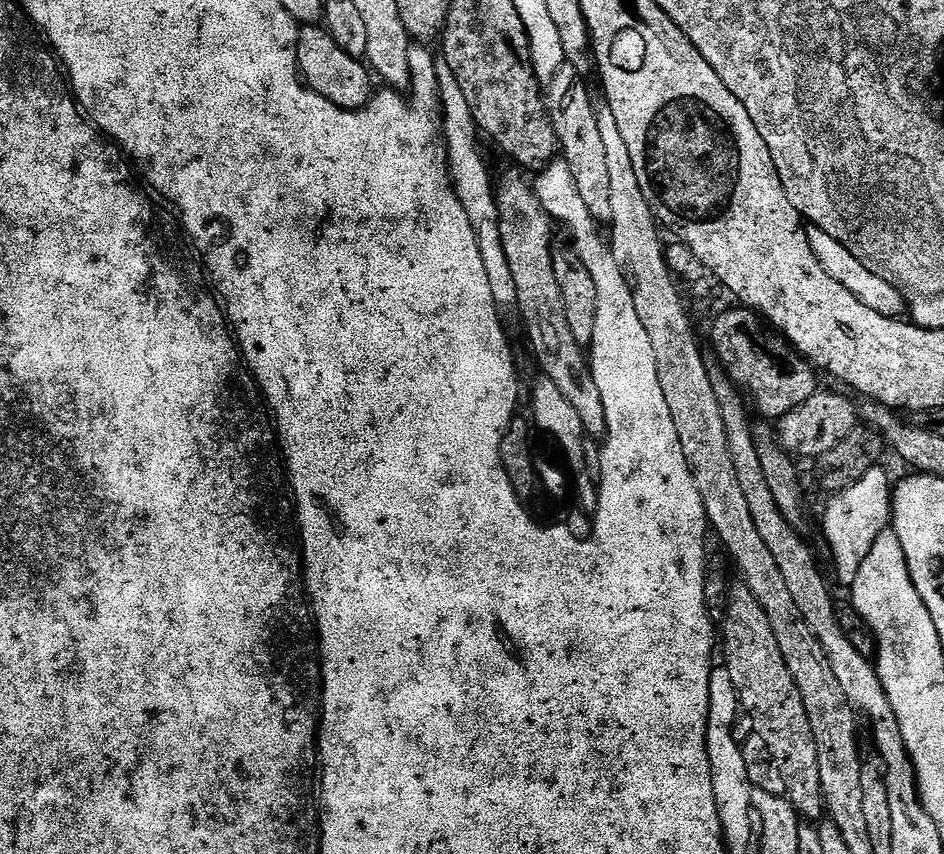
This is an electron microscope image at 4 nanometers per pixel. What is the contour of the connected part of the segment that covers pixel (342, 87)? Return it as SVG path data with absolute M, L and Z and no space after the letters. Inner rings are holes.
M319 23L301 27L296 47L296 67L307 87L339 108L362 108L374 95L373 77L365 61L355 60L350 54L346 54L346 50L342 50L342 46L334 42L328 29Z

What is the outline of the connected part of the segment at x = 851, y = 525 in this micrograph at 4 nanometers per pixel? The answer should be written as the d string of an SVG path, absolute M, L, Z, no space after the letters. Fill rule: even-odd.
M873 466L865 470L862 478L843 488L831 497L832 500L824 508L824 540L832 551L832 564L836 567L836 576L850 586L862 568L877 537L882 530L889 527L892 515L892 490L893 485L888 484L888 476L880 469Z

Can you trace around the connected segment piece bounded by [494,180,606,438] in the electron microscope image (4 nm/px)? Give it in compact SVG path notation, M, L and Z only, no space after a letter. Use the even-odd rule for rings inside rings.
M504 180L500 186L498 184L494 193L500 210L502 248L514 276L518 310L524 315L528 340L544 371L541 372L543 379L554 382L554 386L558 386L558 391L570 402L570 406L574 406L589 437L603 437L606 412L602 410L602 396L598 394L598 386L594 386L585 349L574 342L574 334L570 334L570 325L566 322L566 306L562 306L562 290L558 290L558 278L554 278L553 221L544 211L529 181L527 184L524 180Z

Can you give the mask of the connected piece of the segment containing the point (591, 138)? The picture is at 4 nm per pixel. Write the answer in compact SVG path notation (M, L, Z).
M564 66L555 77L556 89L552 92L552 100L547 101L546 108L552 117L552 125L556 131L556 142L562 158L570 166L570 174L586 202L589 211L596 218L607 217L610 210L610 186L606 174L606 152L602 146L602 134L598 130L596 112L592 108L590 95L578 81L572 80L576 76L572 66Z

